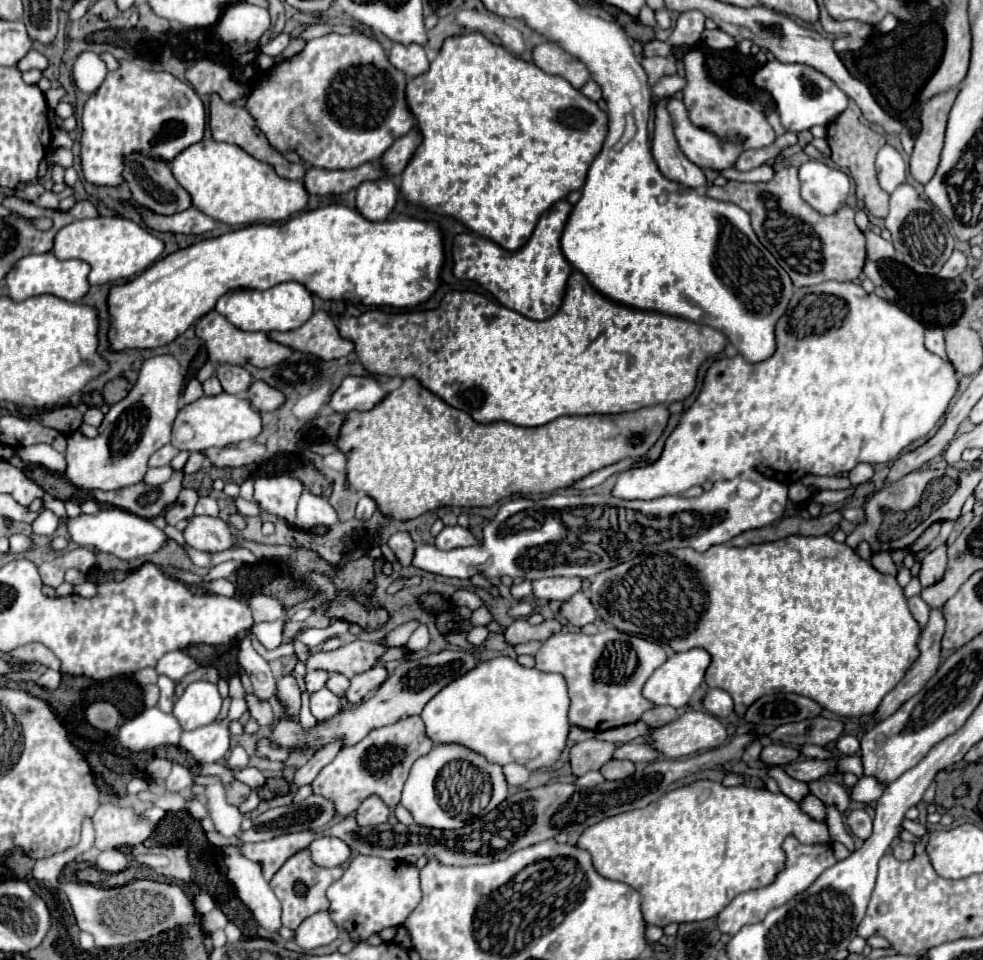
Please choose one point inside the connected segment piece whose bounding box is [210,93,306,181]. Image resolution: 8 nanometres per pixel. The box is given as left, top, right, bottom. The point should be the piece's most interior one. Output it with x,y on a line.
230,123

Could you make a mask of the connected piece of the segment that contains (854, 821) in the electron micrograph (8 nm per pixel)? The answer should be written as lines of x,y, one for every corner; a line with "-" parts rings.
864,809
850,811
848,817
846,817
846,825
860,839
868,839
870,833
872,833
872,819
870,819
870,815

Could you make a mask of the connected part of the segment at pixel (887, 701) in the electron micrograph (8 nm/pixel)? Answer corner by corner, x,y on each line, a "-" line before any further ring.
930,609
930,619
928,619
926,627
922,629
920,643
918,643
918,647
920,647
918,661
908,669
904,679
884,697
884,701
880,703
880,709
876,711
874,717
886,719
930,681
930,677
936,673
936,669
940,665
940,641
944,635
944,625
946,625
946,621
944,621
944,615
940,613
940,609

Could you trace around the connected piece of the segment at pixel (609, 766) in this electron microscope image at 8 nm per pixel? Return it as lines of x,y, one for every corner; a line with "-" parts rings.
612,759
608,761
600,773
608,779
608,781
620,781
624,777
630,777
634,773
634,763
632,761
618,761
618,759

